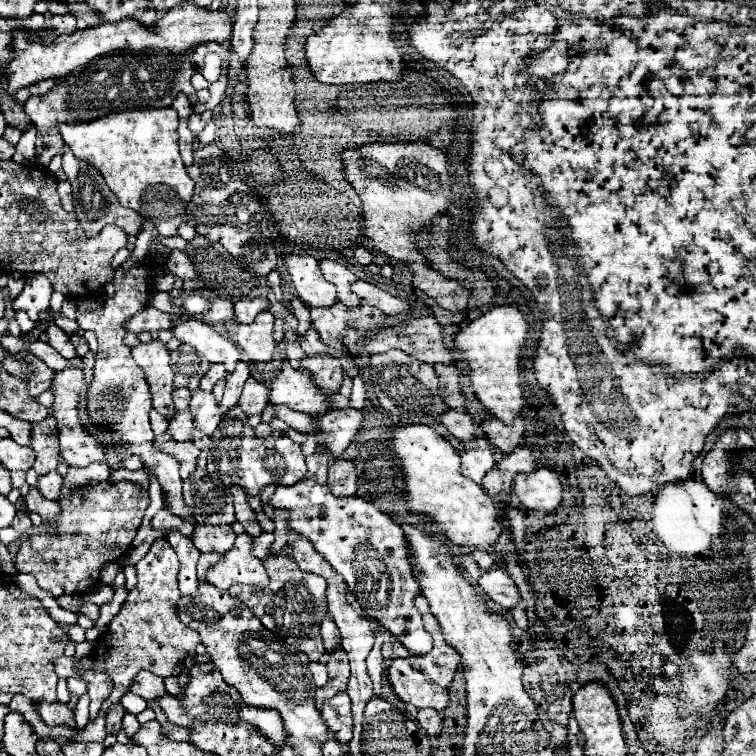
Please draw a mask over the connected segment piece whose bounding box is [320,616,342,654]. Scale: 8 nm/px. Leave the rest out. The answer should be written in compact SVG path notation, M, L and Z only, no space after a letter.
M326 616L324 618L324 622L322 622L322 640L324 640L324 648L326 648L326 652L328 654L332 654L332 650L340 644L340 632L338 632L338 628L336 628L336 624L334 624L334 620L330 618L330 616Z

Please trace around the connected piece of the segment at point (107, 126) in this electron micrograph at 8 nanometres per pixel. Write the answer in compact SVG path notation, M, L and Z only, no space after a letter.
M174 108L162 110L128 110L128 112L114 112L90 122L80 124L58 124L58 132L62 134L66 146L78 160L92 164L106 180L110 190L118 196L120 204L132 208L142 214L142 218L150 220L158 234L162 236L176 236L178 226L184 220L186 204L194 192L194 180L188 176L186 166L178 152L178 116Z

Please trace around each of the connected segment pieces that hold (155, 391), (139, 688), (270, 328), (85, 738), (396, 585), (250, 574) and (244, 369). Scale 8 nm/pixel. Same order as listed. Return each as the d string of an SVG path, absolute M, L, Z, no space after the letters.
M152 340L148 344L138 344L132 348L132 356L136 364L144 370L150 392L152 392L152 404L154 408L164 414L166 418L172 418L176 414L176 408L172 404L172 366L170 366L170 352L160 340Z
M140 670L140 674L136 674L136 678L132 680L132 686L130 686L130 692L144 698L146 702L150 700L156 700L160 696L166 694L164 690L164 678L148 672L148 670Z
M266 310L256 316L252 324L238 324L228 320L224 324L224 332L230 340L234 340L252 362L270 362L276 350L274 344L274 316Z
M100 718L100 722L90 722L84 730L76 730L74 728L74 738L76 742L102 742L102 738L106 736L106 728L104 728L104 718Z
M324 454L308 456L308 478L294 486L278 486L270 504L290 512L288 526L306 536L332 568L344 576L350 592L370 618L400 638L410 654L428 654L428 650L432 650L432 638L424 630L422 614L414 606L420 584L412 570L408 540L404 538L402 528L362 498L332 496L330 488L322 486L322 478L328 474L328 462L330 460Z
M240 534L232 550L222 554L222 558L206 572L204 580L222 590L228 590L232 584L268 586L268 574L262 560L252 556L252 542L254 538L250 534Z
M240 362L236 366L236 372L226 376L226 390L224 390L224 396L220 400L220 410L222 414L226 414L232 406L238 404L238 398L240 398L240 392L244 388L244 382L248 380L250 376L250 370L248 370L248 364L246 362Z

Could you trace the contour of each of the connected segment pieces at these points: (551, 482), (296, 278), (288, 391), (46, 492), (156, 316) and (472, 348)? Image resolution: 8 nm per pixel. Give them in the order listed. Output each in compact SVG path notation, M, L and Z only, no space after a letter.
M536 468L532 474L518 474L512 492L528 510L552 512L562 502L562 484L558 474L548 468Z
M286 254L282 260L284 260L284 266L290 274L292 284L296 286L300 298L308 306L328 308L328 306L338 302L336 286L332 286L330 282L324 280L324 276L320 274L320 266L318 266L316 258Z
M282 362L270 384L270 402L318 418L328 410L328 394L320 394L318 390L306 370L296 370L288 362Z
M54 470L54 472L48 472L46 476L40 476L38 478L38 484L36 488L40 490L40 494L48 500L58 500L58 494L60 494L60 488L62 488L62 476Z
M146 306L144 310L136 312L124 326L128 332L160 332L160 330L166 330L166 328L172 328L172 320L166 312L160 312L152 306Z
M496 306L472 320L454 336L454 348L470 366L470 388L482 406L500 422L512 424L526 400L520 388L520 350L528 336L528 322L514 306Z

